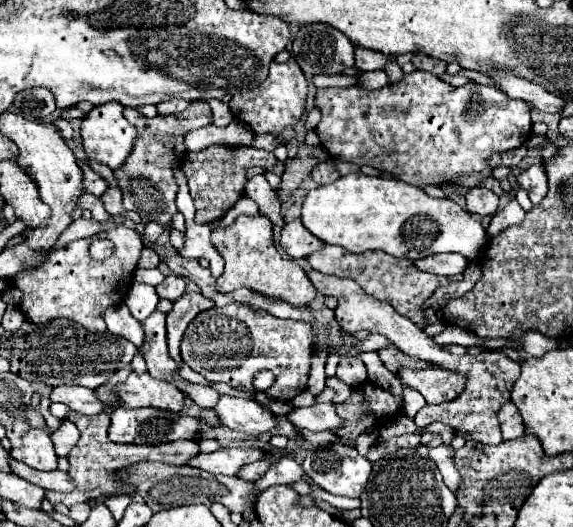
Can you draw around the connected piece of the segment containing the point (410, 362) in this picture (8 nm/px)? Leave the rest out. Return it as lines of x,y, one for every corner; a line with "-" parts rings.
393,345
387,347
387,349
381,349
379,357
381,357
381,361
385,363
385,367
393,375
399,375
399,369
425,369
425,367
433,367
433,363
423,361
423,359
419,361
417,357
409,357
409,355
405,355
403,351
399,351

